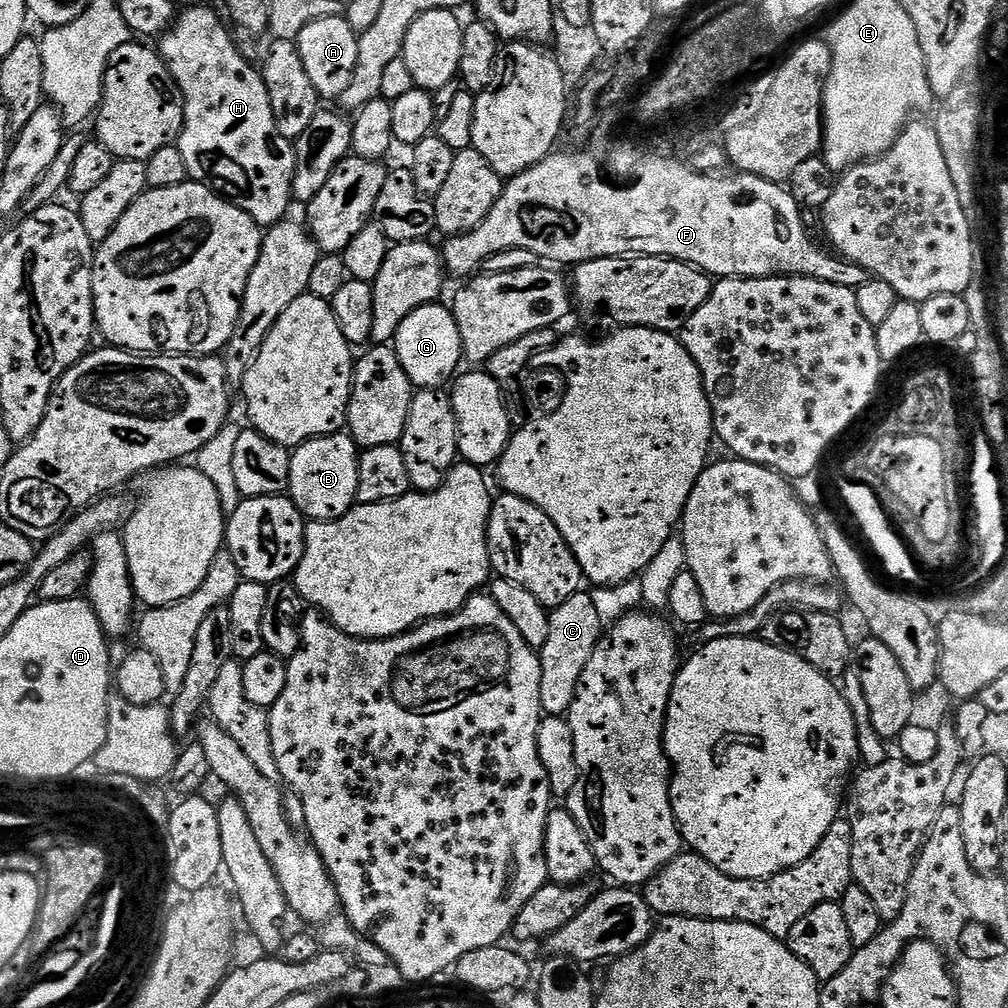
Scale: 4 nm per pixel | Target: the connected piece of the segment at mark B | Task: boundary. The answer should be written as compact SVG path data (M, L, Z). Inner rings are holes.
M351 435L319 436L292 452L287 495L312 522L337 520L356 504L358 490L358 445Z

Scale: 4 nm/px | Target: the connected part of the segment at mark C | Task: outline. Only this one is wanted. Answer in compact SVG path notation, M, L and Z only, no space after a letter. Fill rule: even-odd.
M588 590L576 592L574 598L566 598L562 606L549 611L548 617L550 634L546 637L546 646L538 649L542 670L540 706L549 716L564 716L572 709L582 672L586 670L594 650L600 645L602 625L598 609L594 607L594 598Z

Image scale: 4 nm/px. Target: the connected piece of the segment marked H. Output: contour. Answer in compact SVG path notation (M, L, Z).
M188 8L185 12L183 9L173 20L171 29L159 37L158 51L184 100L184 125L178 147L189 177L195 183L209 185L212 191L246 210L246 214L250 214L254 222L261 226L280 223L289 215L288 204L293 203L292 178L296 149L293 141L278 134L263 75L244 61L243 54L220 21L219 14L212 8Z

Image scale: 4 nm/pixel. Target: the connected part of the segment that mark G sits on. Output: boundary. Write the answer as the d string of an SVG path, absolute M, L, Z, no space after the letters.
M437 302L418 306L402 321L396 331L394 341L396 353L402 362L402 370L406 370L412 387L416 390L443 389L457 375L456 367L464 360L458 322L454 318L451 307L444 305L443 308L442 305L443 303Z

